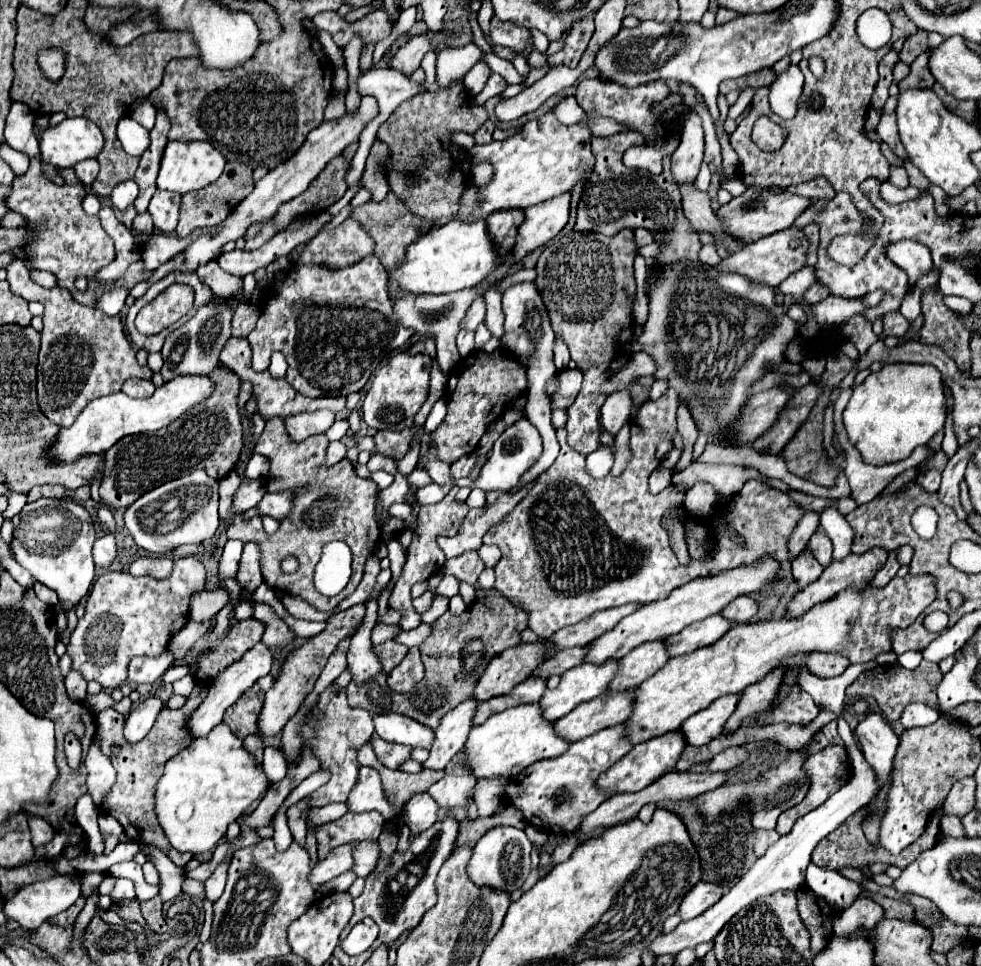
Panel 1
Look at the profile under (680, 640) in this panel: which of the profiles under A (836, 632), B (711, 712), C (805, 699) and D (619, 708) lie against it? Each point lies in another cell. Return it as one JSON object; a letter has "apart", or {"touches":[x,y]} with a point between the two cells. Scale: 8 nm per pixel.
{"A":{"touches":[703,645]},"B":"apart","C":"apart","D":"apart"}

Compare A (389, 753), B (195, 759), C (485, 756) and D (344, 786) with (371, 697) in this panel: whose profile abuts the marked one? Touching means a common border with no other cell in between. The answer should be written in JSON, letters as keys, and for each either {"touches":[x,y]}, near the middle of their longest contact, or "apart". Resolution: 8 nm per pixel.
{"A":"apart","B":"apart","C":"apart","D":{"touches":[355,706]}}

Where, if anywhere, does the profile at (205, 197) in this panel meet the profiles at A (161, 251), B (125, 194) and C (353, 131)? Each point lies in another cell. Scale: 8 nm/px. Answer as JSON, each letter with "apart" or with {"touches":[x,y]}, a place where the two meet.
{"A":{"touches":[192,231]},"B":"apart","C":{"touches":[237,204]}}

